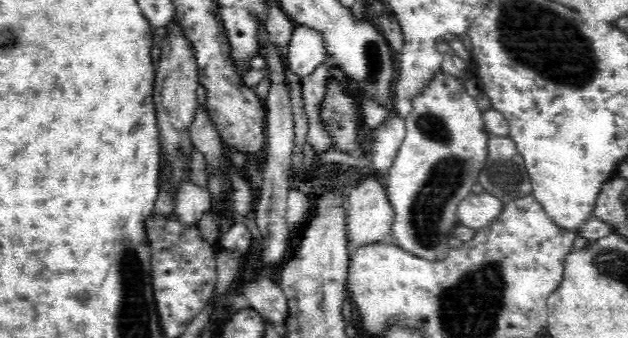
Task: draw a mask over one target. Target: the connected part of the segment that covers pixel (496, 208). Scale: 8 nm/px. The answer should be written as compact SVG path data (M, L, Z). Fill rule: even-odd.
M488 192L470 194L457 207L459 225L470 229L482 230L502 213L505 203Z

